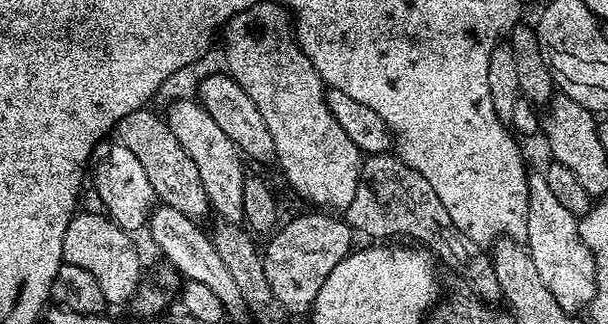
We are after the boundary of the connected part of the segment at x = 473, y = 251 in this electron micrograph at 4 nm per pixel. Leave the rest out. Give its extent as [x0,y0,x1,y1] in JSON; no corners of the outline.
[344,152,501,303]

